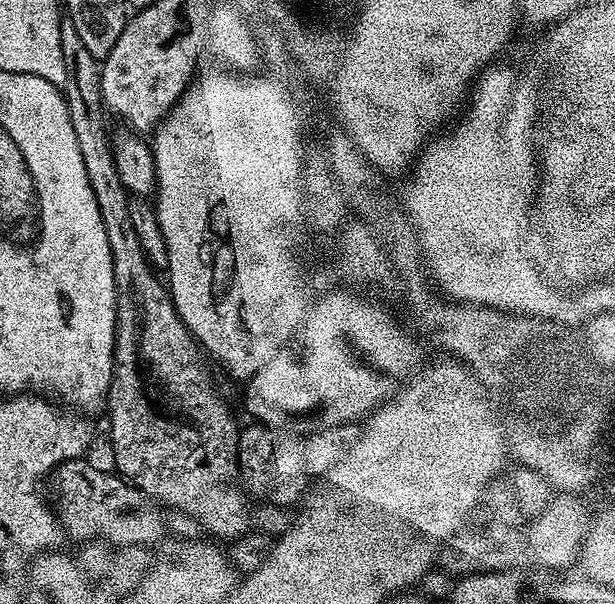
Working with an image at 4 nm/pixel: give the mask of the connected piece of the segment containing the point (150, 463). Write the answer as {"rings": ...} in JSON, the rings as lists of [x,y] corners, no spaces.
{"rings":[[[62,16],[59,28],[61,53],[66,67],[64,99],[73,123],[73,133],[77,136],[77,145],[80,146],[82,161],[85,163],[86,176],[89,178],[94,197],[97,198],[98,211],[105,224],[106,237],[113,253],[116,295],[115,351],[114,369],[111,382],[108,383],[105,407],[106,410],[109,409],[111,449],[116,463],[114,466],[120,476],[156,502],[165,503],[164,506],[168,508],[185,511],[201,525],[208,536],[213,535],[211,537],[216,540],[237,540],[251,527],[251,505],[248,505],[248,496],[239,484],[240,426],[237,425],[226,401],[215,389],[201,359],[199,345],[172,305],[168,288],[161,279],[157,279],[159,277],[144,257],[141,243],[130,222],[128,194],[117,174],[114,150],[105,127],[107,113],[103,106],[99,61],[78,36],[71,18]]]}

